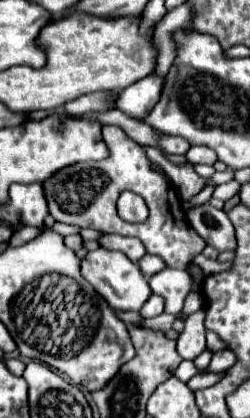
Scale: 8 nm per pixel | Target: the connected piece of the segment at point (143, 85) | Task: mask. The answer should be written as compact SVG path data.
M147 76L145 80L137 80L137 84L121 90L117 98L117 110L121 110L133 120L143 120L161 96L161 80L163 78Z

